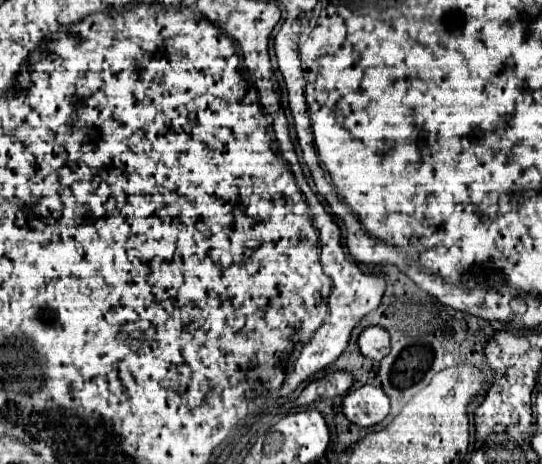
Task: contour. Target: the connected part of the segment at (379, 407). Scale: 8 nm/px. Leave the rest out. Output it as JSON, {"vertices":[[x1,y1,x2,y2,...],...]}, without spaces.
{"vertices":[[367,384,343,398,343,412,353,424,369,428,383,422,389,414,389,398,383,394,383,388]]}

